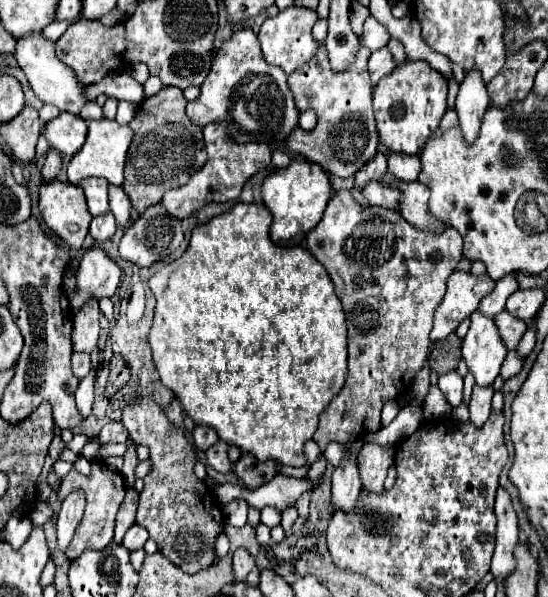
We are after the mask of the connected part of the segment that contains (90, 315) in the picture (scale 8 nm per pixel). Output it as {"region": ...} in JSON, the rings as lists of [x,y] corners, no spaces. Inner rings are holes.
{"region":[[[91,296],[91,302],[85,302],[73,318],[73,350],[93,352],[97,348],[99,314],[99,302]]]}

